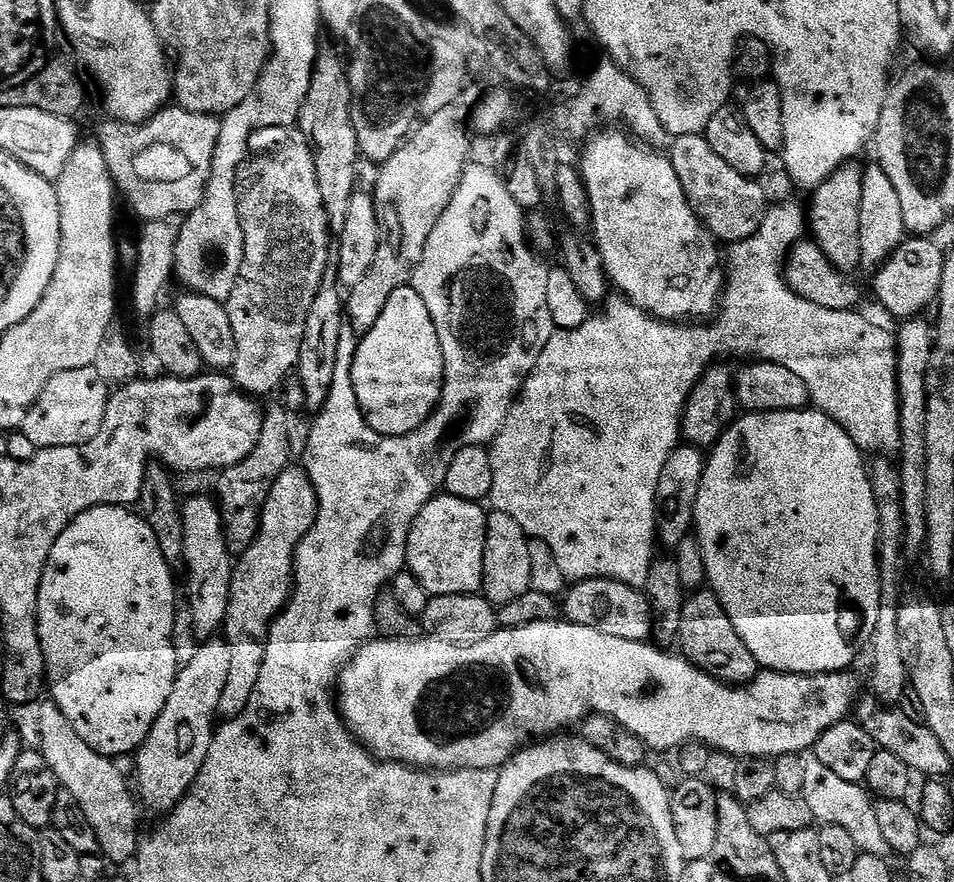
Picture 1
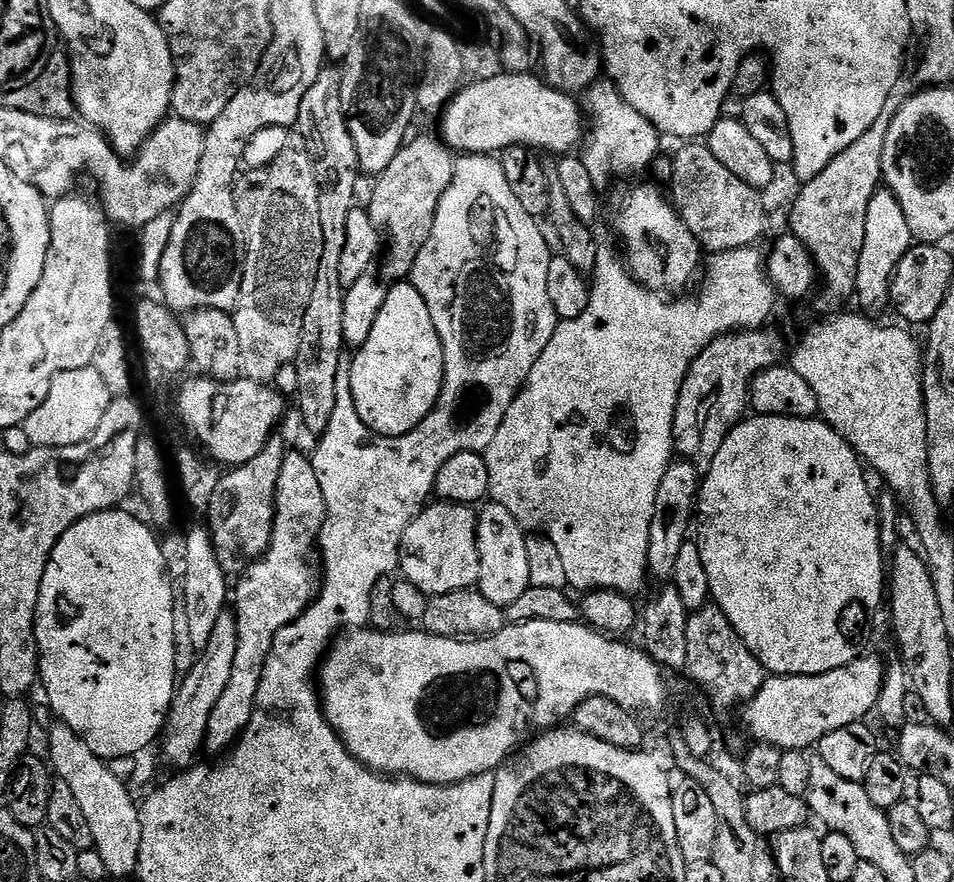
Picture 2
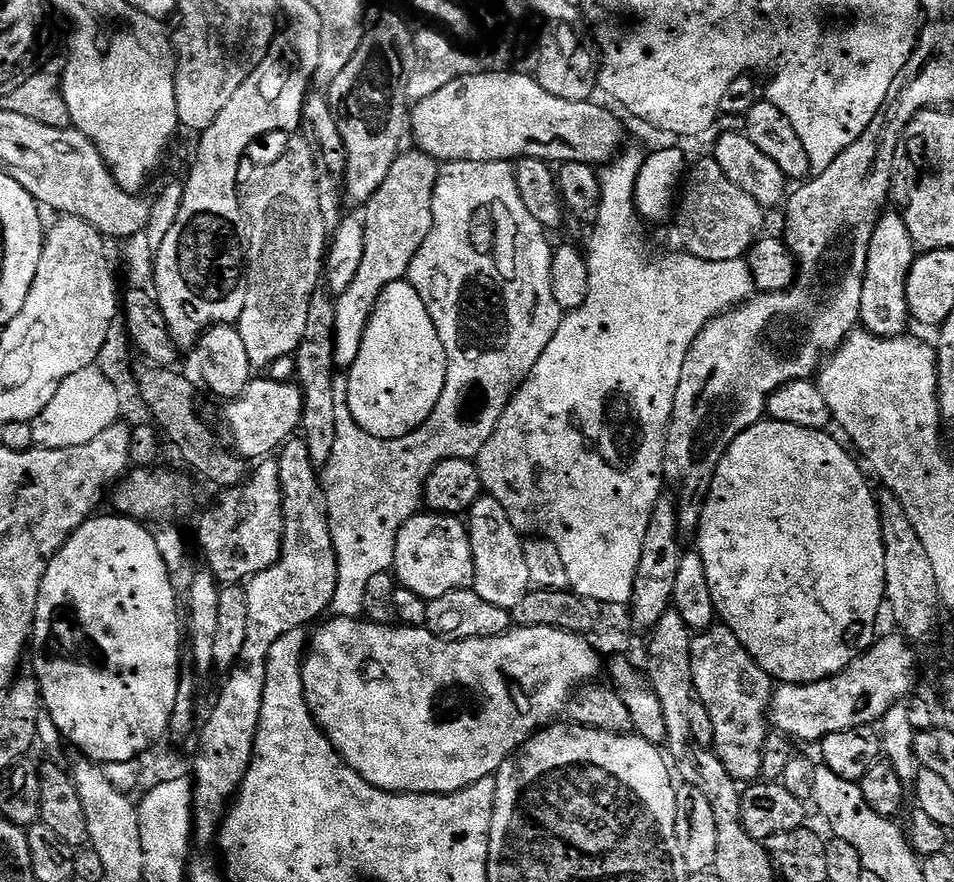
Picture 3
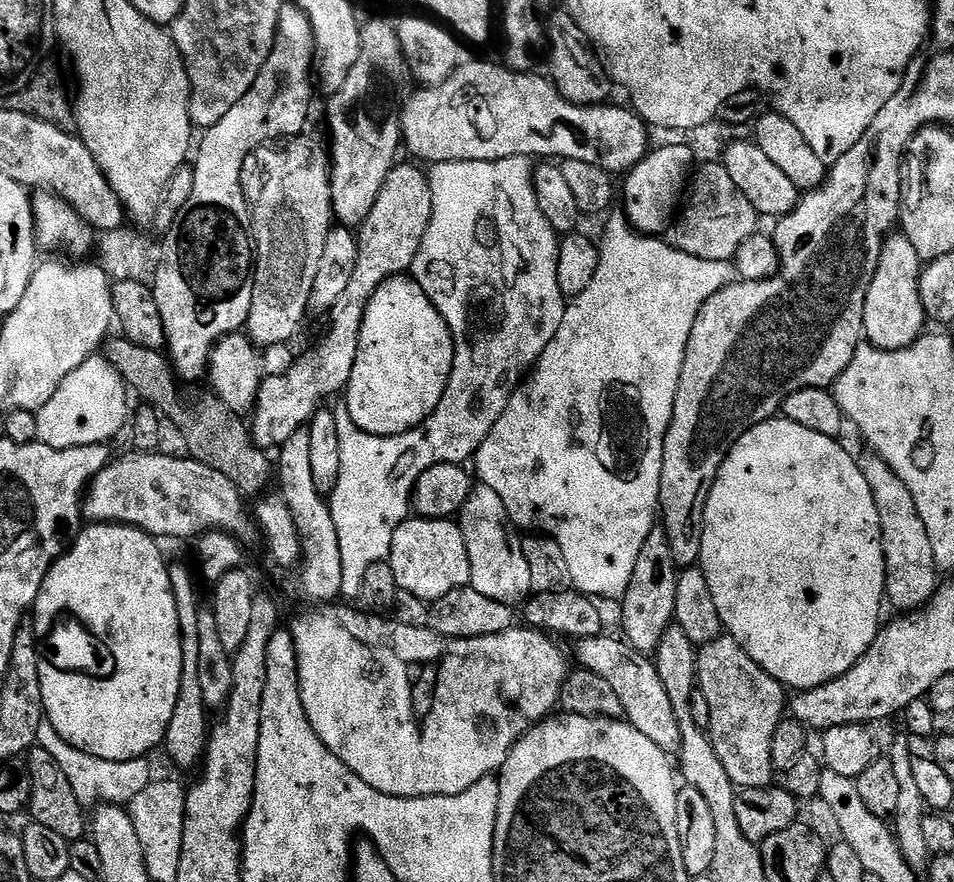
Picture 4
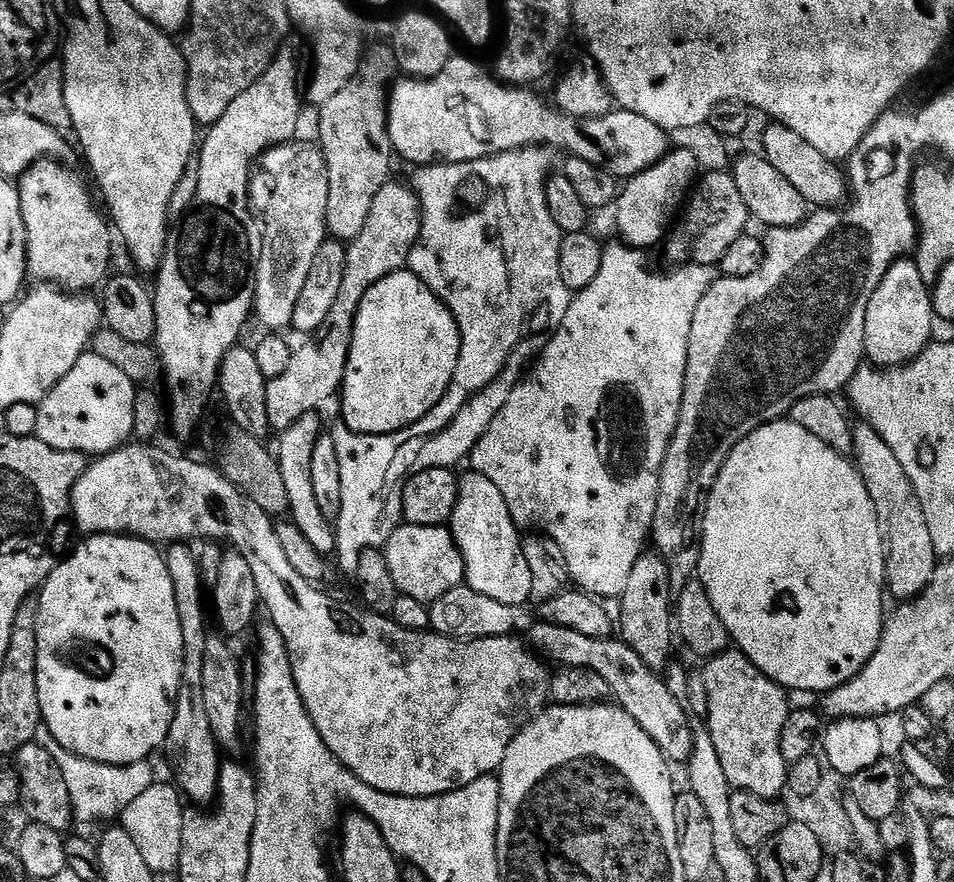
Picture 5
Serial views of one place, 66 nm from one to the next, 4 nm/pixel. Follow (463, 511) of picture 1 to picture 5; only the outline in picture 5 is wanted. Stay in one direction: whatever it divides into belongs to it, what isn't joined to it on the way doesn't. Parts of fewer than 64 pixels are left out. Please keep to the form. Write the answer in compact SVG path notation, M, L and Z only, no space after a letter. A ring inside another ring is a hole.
M401 523L400 527L394 530L394 534L390 534L382 551L386 566L390 566L390 575L394 577L397 593L417 599L427 606L442 598L442 594L465 583L462 554L447 527Z

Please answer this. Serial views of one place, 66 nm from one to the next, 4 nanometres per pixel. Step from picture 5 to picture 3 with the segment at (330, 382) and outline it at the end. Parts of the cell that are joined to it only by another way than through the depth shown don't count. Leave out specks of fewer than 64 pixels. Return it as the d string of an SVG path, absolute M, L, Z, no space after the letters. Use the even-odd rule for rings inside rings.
M401 151L394 166L390 166L390 174L386 174L386 182L378 186L378 190L362 208L366 254L362 256L358 274L354 274L354 282L350 282L350 286L346 286L346 290L335 297L336 366L340 370L351 368L354 358L358 358L372 311L376 309L378 298L386 286L407 277L410 262L414 262L418 250L422 250L422 242L426 242L432 233L432 207L441 165L425 152L408 151ZM252 379L240 396L227 401L225 408L228 409L224 412L228 432L232 435L231 447L248 462L259 462L283 448L299 429L302 418L304 394L299 383L263 379Z

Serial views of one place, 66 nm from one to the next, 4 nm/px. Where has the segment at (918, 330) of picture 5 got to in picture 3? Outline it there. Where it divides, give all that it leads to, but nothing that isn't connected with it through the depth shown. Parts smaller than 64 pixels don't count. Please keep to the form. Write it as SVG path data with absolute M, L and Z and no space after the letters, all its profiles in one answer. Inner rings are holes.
M885 211L874 226L874 238L870 240L870 254L866 258L866 278L862 282L862 310L860 324L876 336L902 336L909 331L910 315L906 284L908 271L912 269L918 249L906 230L906 222L899 211Z

